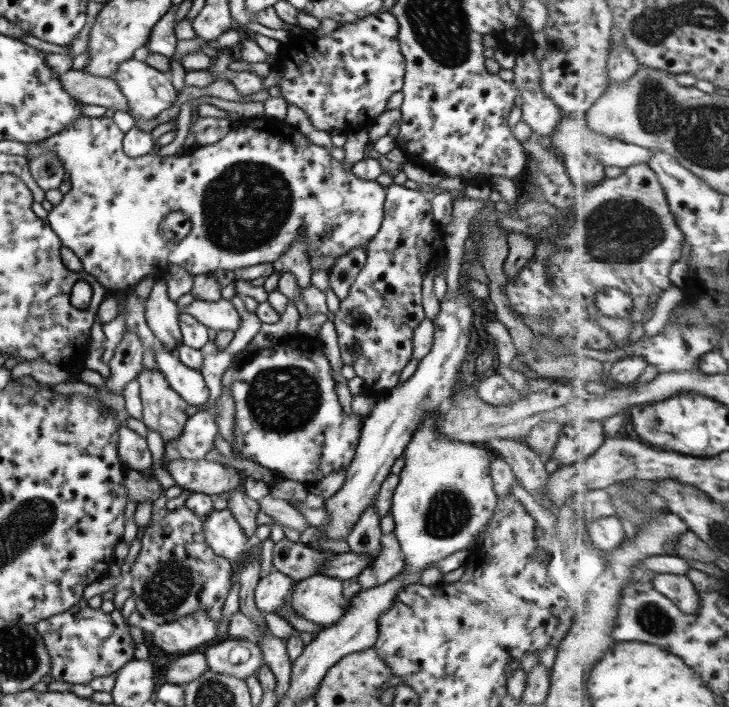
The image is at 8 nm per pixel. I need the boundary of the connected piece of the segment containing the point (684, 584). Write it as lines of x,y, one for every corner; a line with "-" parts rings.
656,573
653,582
660,592
677,602
688,614
696,614
703,608
703,596
687,574

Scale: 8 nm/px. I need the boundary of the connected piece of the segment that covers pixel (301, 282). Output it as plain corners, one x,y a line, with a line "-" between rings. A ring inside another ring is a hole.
298,238
298,242
287,253
282,254
274,264
277,272
294,274
300,290
308,288
311,283
311,268
308,264
306,244
302,238

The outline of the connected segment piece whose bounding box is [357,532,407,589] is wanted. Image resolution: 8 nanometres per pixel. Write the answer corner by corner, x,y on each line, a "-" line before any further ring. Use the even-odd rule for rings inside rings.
389,532
381,536
381,552
375,561
358,576
362,589
380,586
407,569
407,560
401,551
395,534

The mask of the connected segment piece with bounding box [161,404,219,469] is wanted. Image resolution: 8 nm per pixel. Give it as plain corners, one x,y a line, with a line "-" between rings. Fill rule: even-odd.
215,404
188,417
183,425
178,438
164,443
166,454
161,465
164,469
171,460
202,460
214,447
219,432
215,421

